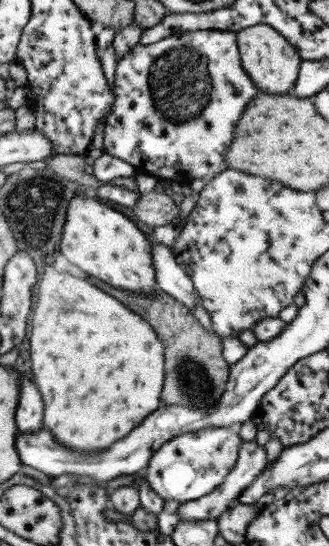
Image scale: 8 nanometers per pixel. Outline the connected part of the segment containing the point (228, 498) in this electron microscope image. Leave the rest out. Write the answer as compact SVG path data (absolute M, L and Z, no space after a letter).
M255 441L242 442L238 446L238 456L236 456L236 464L232 466L232 470L224 476L224 480L214 487L212 492L196 498L194 500L186 500L181 502L176 509L176 514L179 522L191 521L216 521L218 514L224 512L236 503L236 498L260 476L262 470L267 466L266 454L262 446L258 446Z

